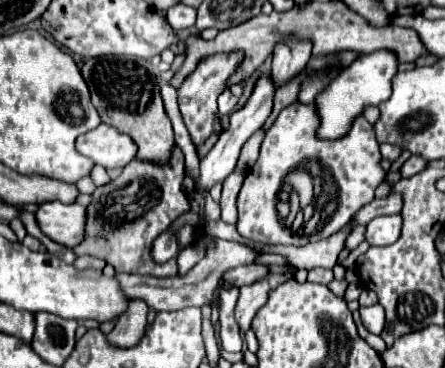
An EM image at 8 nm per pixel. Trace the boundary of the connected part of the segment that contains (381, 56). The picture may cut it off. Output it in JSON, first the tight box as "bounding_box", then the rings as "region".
{"bounding_box":[316,50,398,140],"region":[[[378,50],[372,54],[362,54],[350,66],[346,66],[328,84],[328,88],[324,92],[320,92],[316,98],[318,116],[320,116],[318,138],[324,138],[324,140],[342,138],[350,130],[352,120],[362,112],[364,106],[368,106],[368,104],[378,106],[380,102],[388,100],[392,94],[390,80],[394,78],[396,72],[398,72],[398,58],[394,58],[394,54],[390,54],[390,50]]]}

